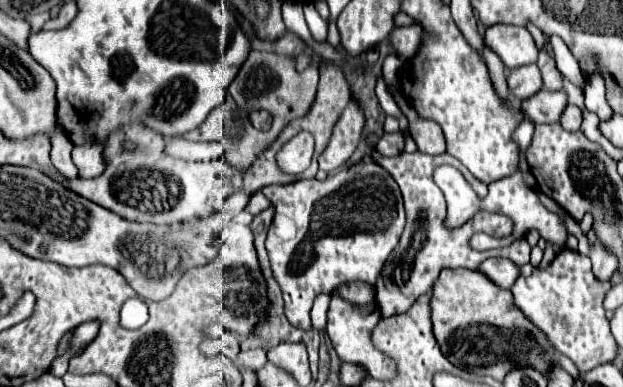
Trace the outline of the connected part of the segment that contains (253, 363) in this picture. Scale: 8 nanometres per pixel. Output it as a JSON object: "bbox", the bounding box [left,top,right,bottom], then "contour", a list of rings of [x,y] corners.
{"bbox":[236,349,266,371],"contour":[[[254,349],[250,353],[242,353],[236,359],[236,367],[240,371],[248,369],[248,371],[258,371],[262,365],[266,363],[266,351],[264,349]]]}

